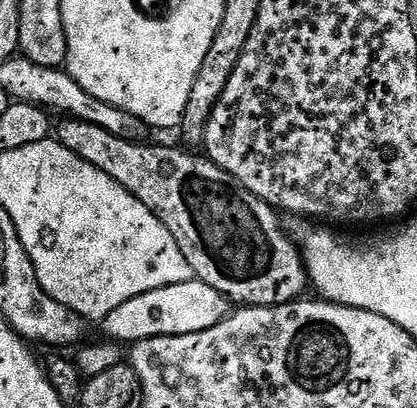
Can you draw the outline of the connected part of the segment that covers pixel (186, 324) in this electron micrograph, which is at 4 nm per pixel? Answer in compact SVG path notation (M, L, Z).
M195 278L188 282L176 282L176 286L160 286L160 290L148 290L148 294L136 294L136 298L128 298L128 302L116 306L112 314L103 318L100 328L107 341L133 346L140 340L212 330L212 326L226 319L231 311L232 305L225 296Z

